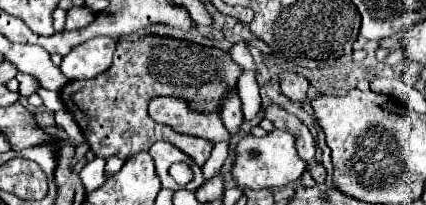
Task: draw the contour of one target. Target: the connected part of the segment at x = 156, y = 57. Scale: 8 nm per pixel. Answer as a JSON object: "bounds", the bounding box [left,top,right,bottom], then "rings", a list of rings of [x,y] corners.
{"bounds":[60,35,242,167],"rings":[[[144,35],[136,41],[118,39],[118,49],[116,49],[112,67],[106,69],[104,73],[96,75],[94,79],[68,81],[64,85],[64,89],[60,91],[60,99],[62,99],[64,107],[72,113],[78,127],[85,129],[84,135],[96,157],[107,159],[112,155],[116,155],[122,161],[128,161],[136,153],[148,151],[152,147],[152,143],[168,141],[168,143],[174,143],[178,149],[182,149],[186,155],[190,155],[194,159],[194,163],[202,167],[210,157],[214,145],[200,137],[176,133],[170,125],[156,123],[148,115],[148,103],[154,97],[172,95],[172,97],[178,97],[178,99],[186,101],[188,105],[194,105],[194,111],[220,113],[222,105],[226,101],[226,95],[238,85],[240,73],[242,73],[242,67],[232,61],[228,51],[222,51],[222,49],[216,49],[216,47],[202,47],[198,43],[184,41],[184,39],[174,39],[174,37]]]}

